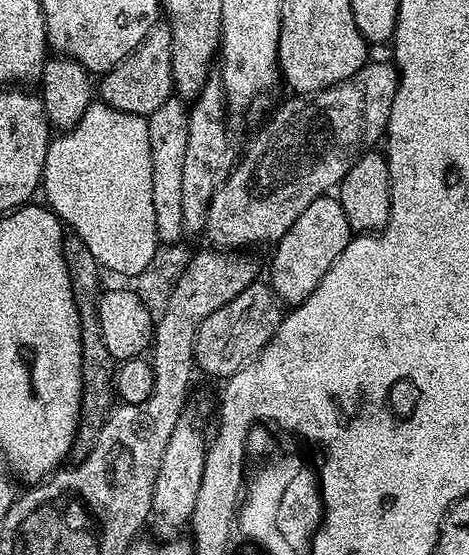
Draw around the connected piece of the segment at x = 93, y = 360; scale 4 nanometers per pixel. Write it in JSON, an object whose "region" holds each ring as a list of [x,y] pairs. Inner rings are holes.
{"region":[[[66,233],[61,247],[63,260],[69,269],[73,299],[77,305],[81,325],[81,414],[77,417],[73,447],[69,450],[69,458],[78,463],[91,456],[95,440],[99,440],[99,432],[103,432],[103,424],[115,405],[115,360],[111,352],[107,352],[107,344],[103,344],[103,332],[99,328],[97,299],[103,293],[103,285],[101,286],[103,271],[97,265],[95,256],[91,256],[91,252],[88,251],[87,244],[83,244],[83,240],[79,240],[77,234]]]}

